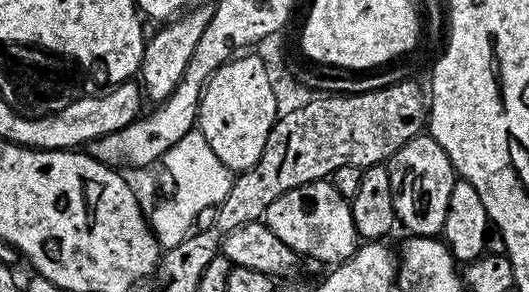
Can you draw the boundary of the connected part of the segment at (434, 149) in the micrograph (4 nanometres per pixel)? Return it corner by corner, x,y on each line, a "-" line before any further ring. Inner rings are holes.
428,134
414,136
407,144
400,146
400,150
388,161
390,177
392,178
392,194
398,215
398,224
407,228
407,233
416,236
437,237
444,226
444,218
448,214
448,198
452,198
452,186
456,173
448,154

